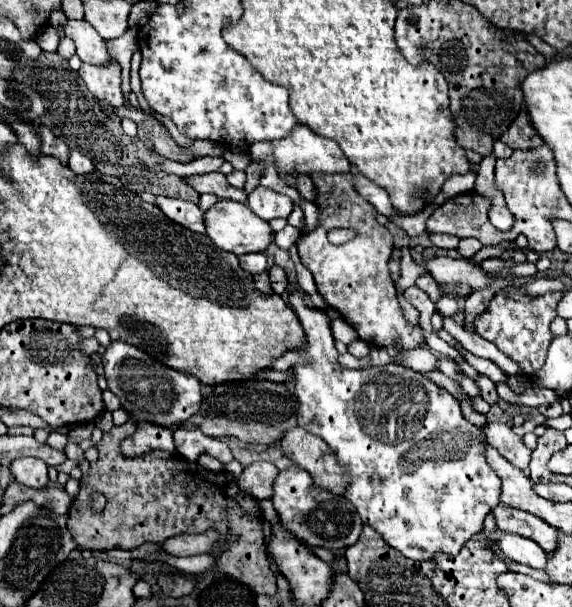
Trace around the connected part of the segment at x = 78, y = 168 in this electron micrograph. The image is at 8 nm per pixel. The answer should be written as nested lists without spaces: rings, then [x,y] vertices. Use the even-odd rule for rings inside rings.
[[[76,150],[70,152],[70,164],[68,164],[68,166],[70,166],[70,170],[76,172],[76,174],[90,174],[90,172],[94,172],[92,160],[86,158],[86,156],[82,156],[82,154],[76,152]]]

